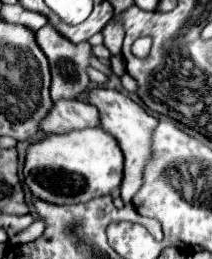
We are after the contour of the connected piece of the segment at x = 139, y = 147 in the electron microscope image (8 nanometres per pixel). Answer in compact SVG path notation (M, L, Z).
M94 89L90 91L90 103L98 107L102 115L102 129L110 131L112 137L116 137L122 153L124 153L124 179L122 179L122 201L128 205L132 203L134 193L142 187L142 177L144 177L144 167L148 161L152 161L152 133L158 125L158 119L152 117L144 107L140 107L136 101L132 101L128 95L118 93L114 89Z

